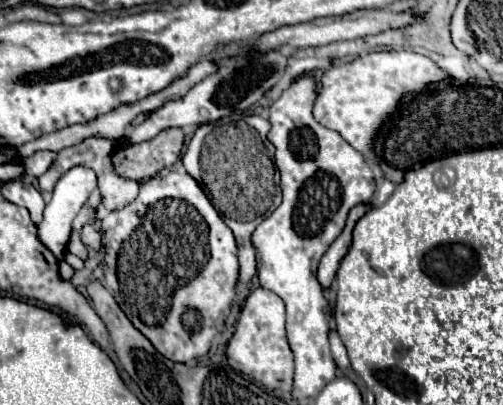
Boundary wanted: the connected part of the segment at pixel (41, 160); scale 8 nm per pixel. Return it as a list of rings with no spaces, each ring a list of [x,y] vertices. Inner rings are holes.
[[[37,151],[35,155],[27,157],[27,161],[25,161],[25,173],[27,175],[35,175],[35,177],[43,175],[53,165],[55,157],[57,157],[55,151]]]

